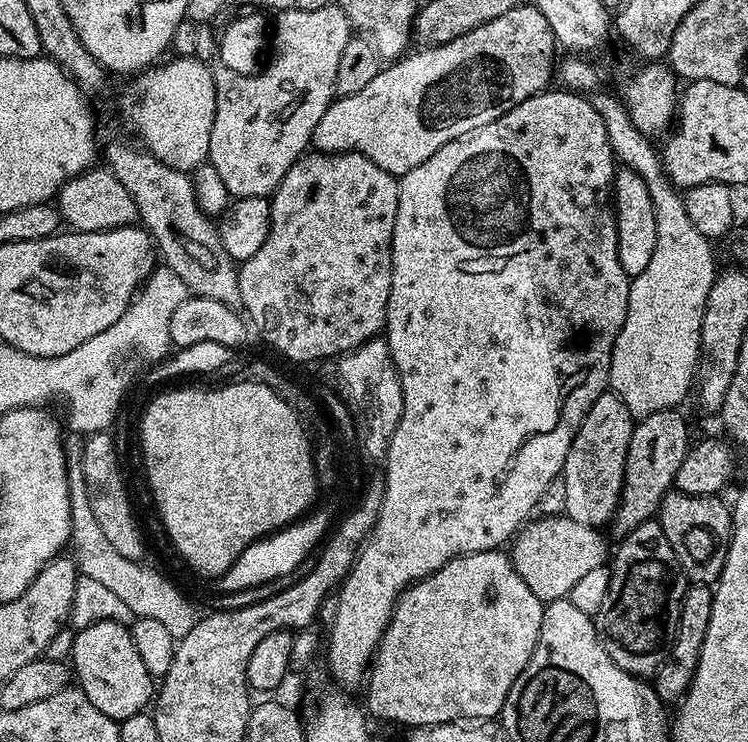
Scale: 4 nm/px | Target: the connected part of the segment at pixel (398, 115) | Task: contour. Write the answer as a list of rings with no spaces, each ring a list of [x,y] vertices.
[[[521,2],[518,6],[514,6],[514,10],[506,10],[506,14],[498,14],[498,18],[494,18],[450,42],[424,46],[416,51],[420,52],[409,51],[403,58],[381,67],[378,75],[363,90],[358,90],[358,94],[333,99],[326,110],[326,114],[322,114],[322,122],[318,122],[318,126],[314,130],[312,144],[321,152],[360,152],[366,158],[370,158],[370,162],[382,166],[382,170],[386,170],[391,176],[399,178],[405,176],[410,170],[414,170],[414,166],[426,162],[426,158],[430,158],[430,154],[434,154],[434,150],[446,146],[446,142],[477,132],[482,126],[502,118],[502,114],[514,110],[516,104],[526,102],[528,96],[534,96],[537,92],[545,91],[551,85],[548,83],[554,80],[554,69],[558,64],[558,55],[556,56],[558,45],[550,30],[550,22],[546,22],[546,18],[531,2]]]

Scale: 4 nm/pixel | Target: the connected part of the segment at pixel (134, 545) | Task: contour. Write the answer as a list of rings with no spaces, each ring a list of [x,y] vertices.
[[[93,432],[85,439],[82,454],[82,470],[86,473],[86,490],[90,494],[90,506],[94,510],[94,518],[98,518],[98,526],[102,526],[102,534],[122,554],[131,560],[140,560],[144,552],[144,540],[140,537],[140,528],[136,525],[136,516],[132,513],[132,504],[128,501],[128,492],[124,489],[124,476],[120,473],[120,460],[116,457],[116,444],[112,441],[113,433]]]

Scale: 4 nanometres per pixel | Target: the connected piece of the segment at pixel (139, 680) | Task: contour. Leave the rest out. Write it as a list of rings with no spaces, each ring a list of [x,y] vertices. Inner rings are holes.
[[[100,621],[77,631],[72,637],[70,668],[74,673],[75,683],[84,691],[86,698],[90,698],[90,702],[94,702],[94,706],[98,706],[102,714],[106,714],[114,721],[119,722],[145,711],[153,699],[154,678],[146,670],[146,665],[143,664],[137,648],[134,647],[131,631],[118,621]]]

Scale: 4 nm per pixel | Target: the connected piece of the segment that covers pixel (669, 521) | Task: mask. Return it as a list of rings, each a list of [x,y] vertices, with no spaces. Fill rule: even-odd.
[[[670,490],[664,496],[658,513],[658,523],[666,534],[670,546],[674,546],[674,554],[678,554],[678,562],[682,566],[684,575],[693,584],[715,585],[716,579],[722,574],[722,566],[726,566],[726,554],[732,537],[732,509],[720,501],[719,495],[695,496],[685,492]]]

